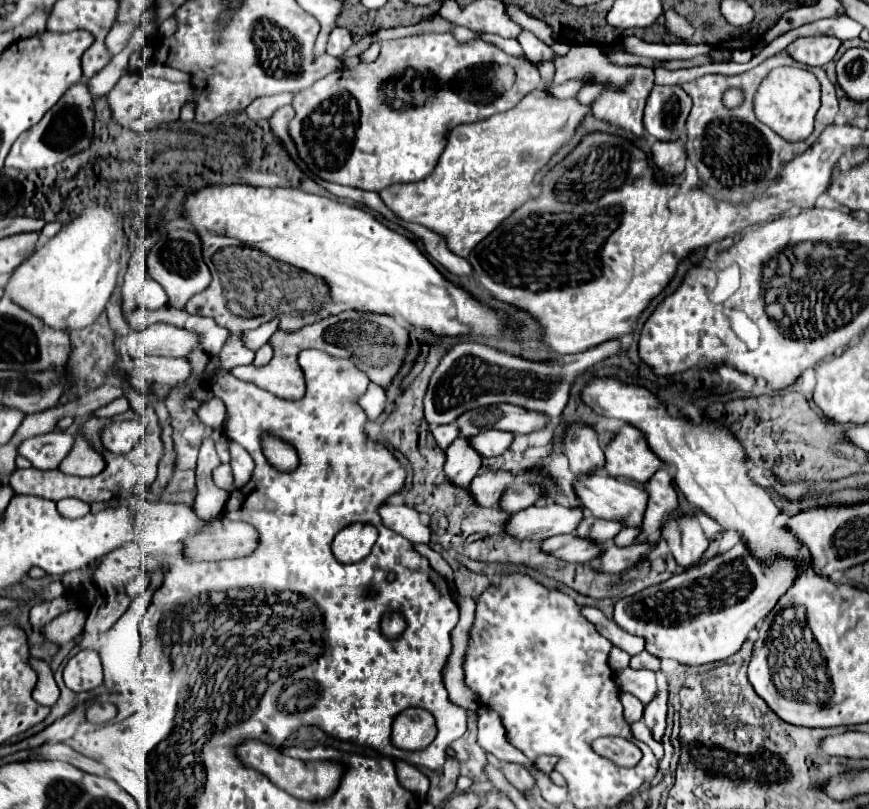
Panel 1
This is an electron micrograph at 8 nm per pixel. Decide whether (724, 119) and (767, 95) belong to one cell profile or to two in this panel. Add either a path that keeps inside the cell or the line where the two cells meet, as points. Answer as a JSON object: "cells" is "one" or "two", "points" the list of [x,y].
{"cells":"two","points":[[796,65],[781,65],[774,68],[764,78],[753,99],[753,111],[756,118],[787,141],[796,142]]}

